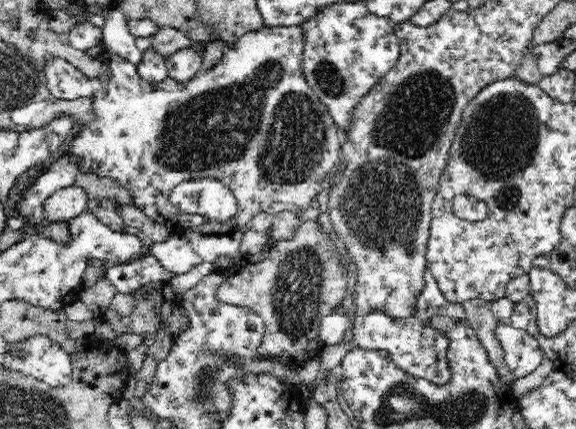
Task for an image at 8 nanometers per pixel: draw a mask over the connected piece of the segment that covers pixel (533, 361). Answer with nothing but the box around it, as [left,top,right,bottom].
[494,321,544,379]

